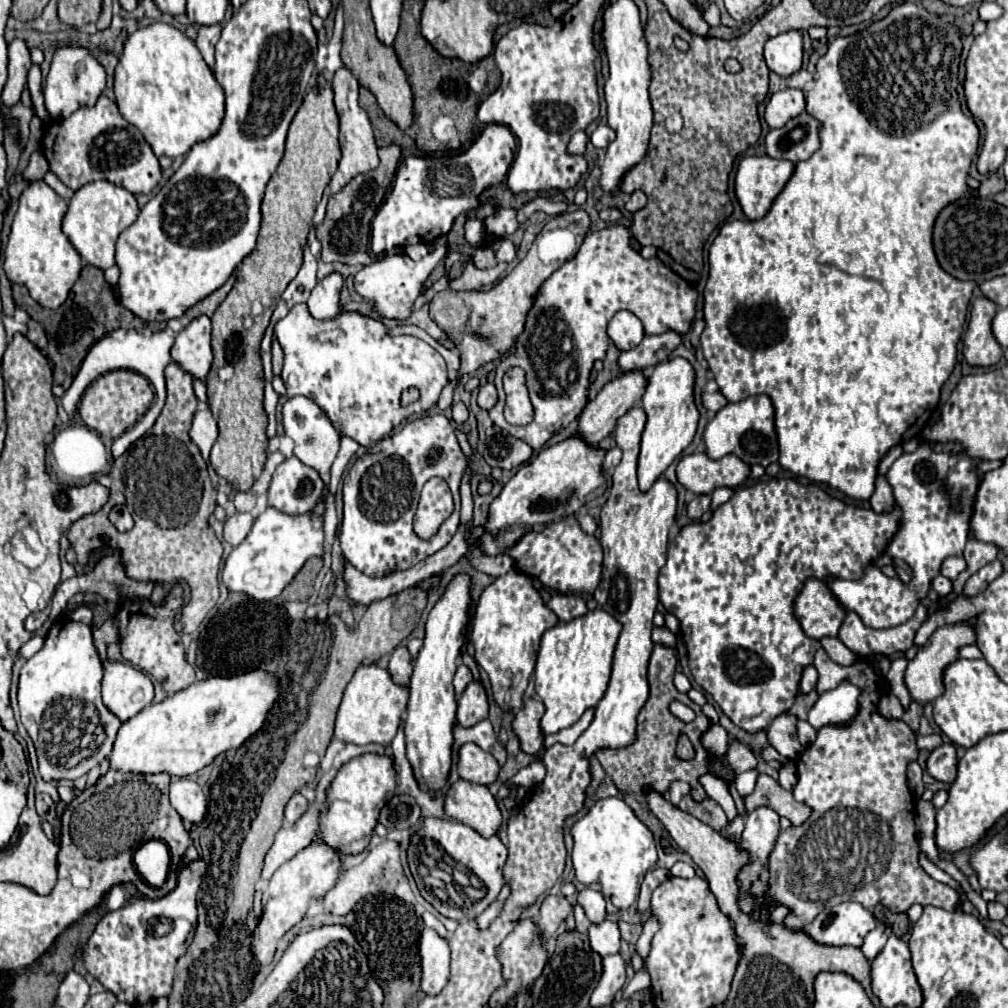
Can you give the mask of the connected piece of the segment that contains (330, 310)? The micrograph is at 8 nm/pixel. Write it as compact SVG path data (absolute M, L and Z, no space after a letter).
M339 271L329 273L323 277L315 289L311 291L311 297L307 299L309 311L317 319L333 319L339 315L339 293L343 289L343 275Z

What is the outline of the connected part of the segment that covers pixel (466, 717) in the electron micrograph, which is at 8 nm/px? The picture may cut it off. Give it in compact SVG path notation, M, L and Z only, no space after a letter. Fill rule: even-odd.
M473 681L467 685L463 695L457 701L457 723L461 727L473 727L475 723L487 719L489 703L487 703L487 693L479 681Z

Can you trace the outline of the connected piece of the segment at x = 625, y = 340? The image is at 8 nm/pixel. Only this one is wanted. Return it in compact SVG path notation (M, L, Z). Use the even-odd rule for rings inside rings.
M619 311L607 327L607 335L611 337L611 341L615 343L615 347L619 351L629 351L635 349L645 333L643 333L643 325L641 321L631 313L631 311Z

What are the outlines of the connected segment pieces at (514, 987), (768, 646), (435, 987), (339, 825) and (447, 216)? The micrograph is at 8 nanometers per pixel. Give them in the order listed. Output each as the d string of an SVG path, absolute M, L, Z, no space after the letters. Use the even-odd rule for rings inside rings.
M521 917L515 925L515 929L501 941L501 945L497 947L497 959L501 963L501 971L503 971L503 985L491 995L489 999L489 1007L505 1007L509 1003L509 999L517 997L519 993L527 993L531 991L531 987L535 985L535 979L541 977L547 961L549 961L549 953L545 949L545 941L543 941L543 931L539 929L539 925L531 919L531 917Z
M769 479L769 481L759 481L755 483L753 487L739 487L735 489L735 495L723 503L721 507L715 509L713 517L707 521L707 523L689 523L685 525L677 539L673 539L669 543L669 549L667 549L667 563L665 567L661 569L659 573L659 599L663 603L663 607L667 609L667 613L673 613L677 619L679 619L679 625L681 625L681 635L685 639L685 645L687 645L687 657L689 657L689 669L695 677L695 681L715 699L715 703L721 707L721 711L741 729L749 731L749 733L755 733L759 729L767 729L767 725L779 717L781 713L785 713L793 701L795 701L795 695L799 691L799 677L803 673L803 669L807 665L813 663L813 657L815 657L815 651L821 647L821 643L817 639L811 639L803 633L801 629L801 623L797 621L795 617L795 611L793 611L793 603L797 599L797 595L801 593L803 585L807 579L847 579L847 581L859 581L865 573L865 569L875 561L879 559L889 541L895 537L895 533L899 531L901 527L901 509L899 505L893 505L891 511L885 511L885 513L875 513L873 509L867 509L867 507L855 507L855 505L845 505L843 501L837 501L833 497L829 497L825 491L817 489L817 487L811 487L813 491L809 489L803 489L801 491L801 485L795 481L795 479Z
M425 929L421 935L419 955L423 967L421 991L427 997L435 997L449 981L449 943L433 929Z
M359 755L345 763L337 777L333 779L331 787L327 789L327 801L325 801L325 811L319 821L323 823L319 829L317 839L323 839L329 843L339 855L355 855L361 853L373 835L373 829L379 819L381 807L393 799L395 789L397 789L397 771L393 767L393 757L389 755Z
M499 123L483 125L479 137L457 155L437 157L408 156L399 163L397 175L383 207L373 219L371 251L375 255L393 253L409 243L431 243L431 237L447 235L459 215L465 215L465 237L473 247L487 243L485 223L477 219L479 195L489 187L505 183L509 167L517 151L517 139L509 127ZM453 165L453 167L451 167ZM457 165L457 167L455 167Z

